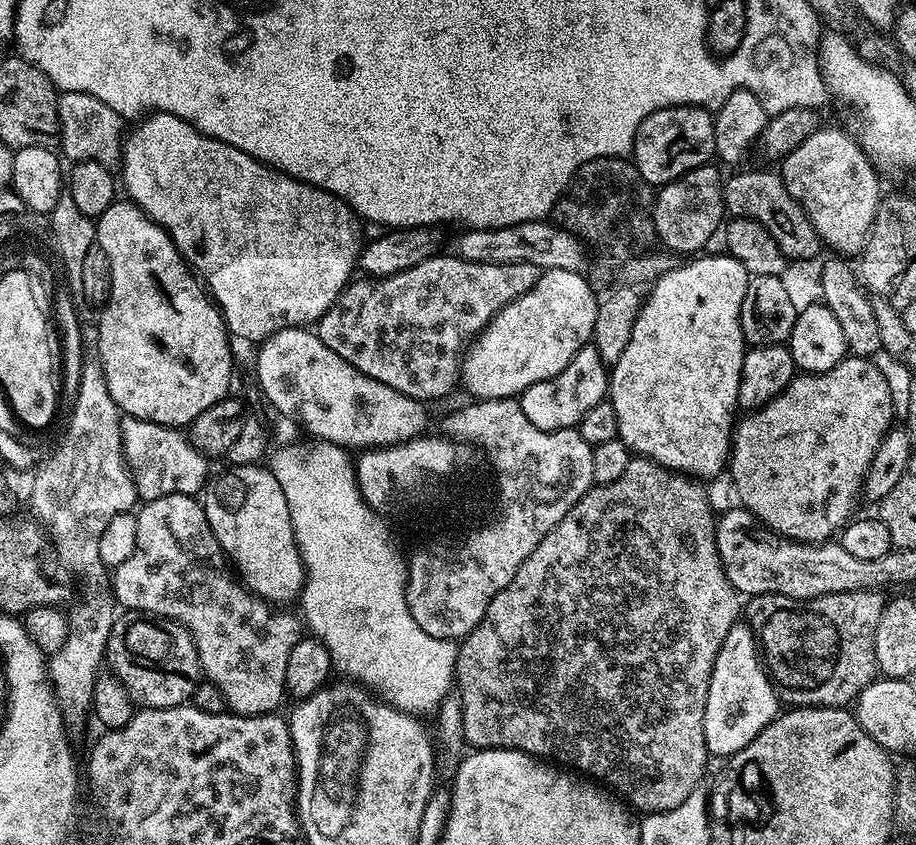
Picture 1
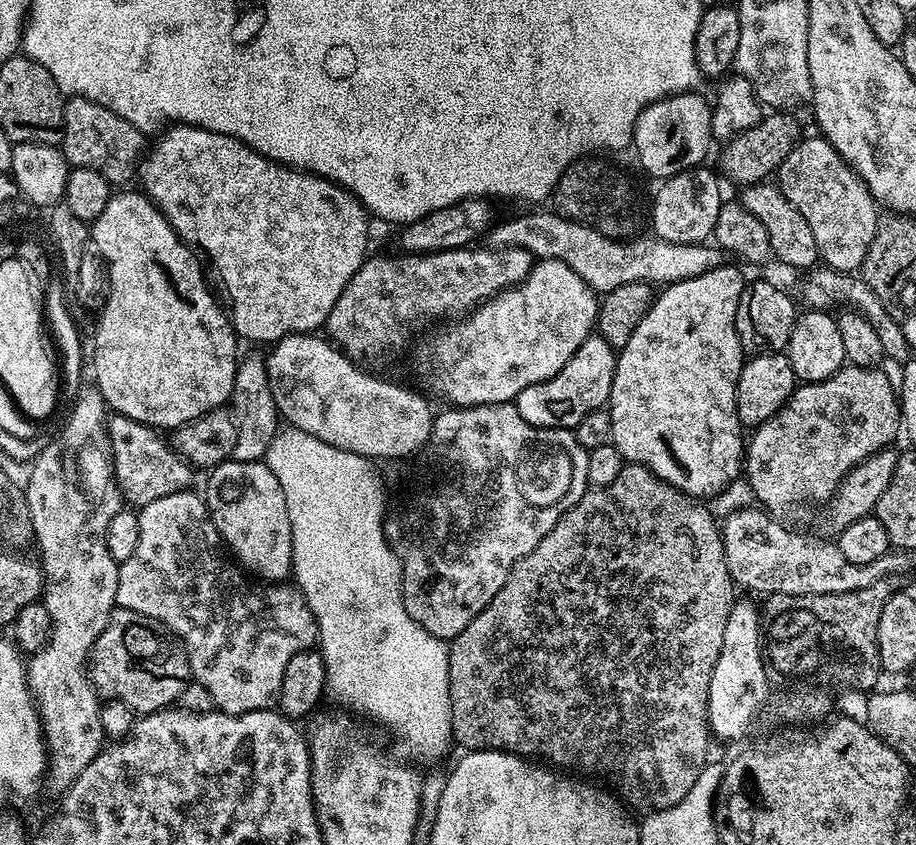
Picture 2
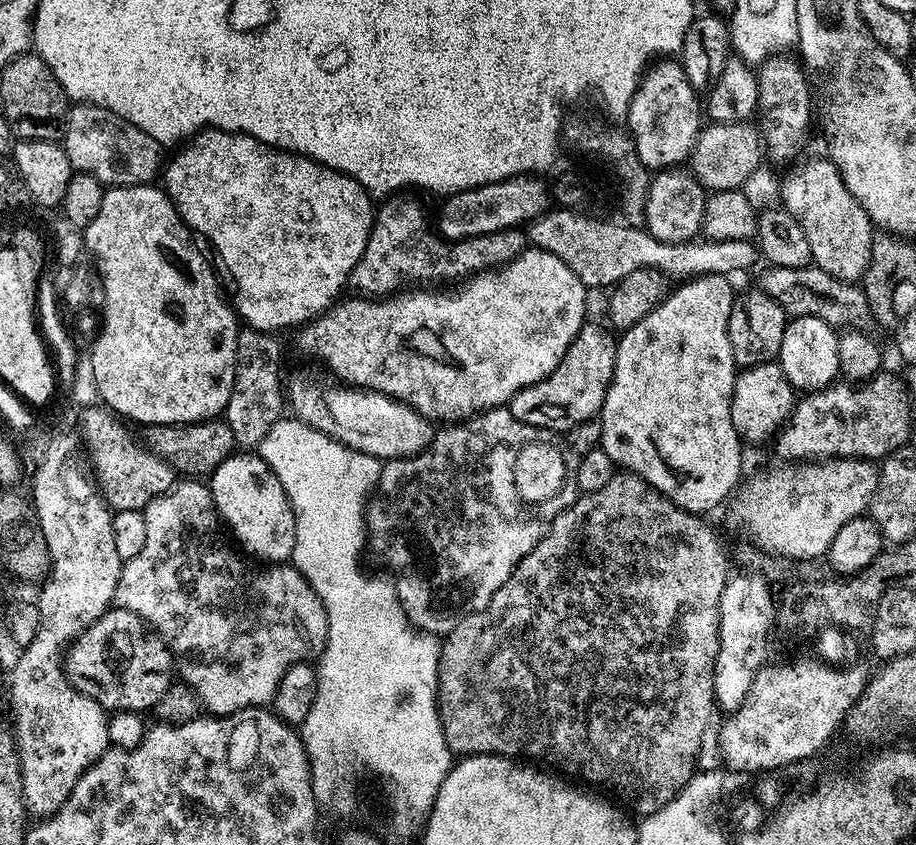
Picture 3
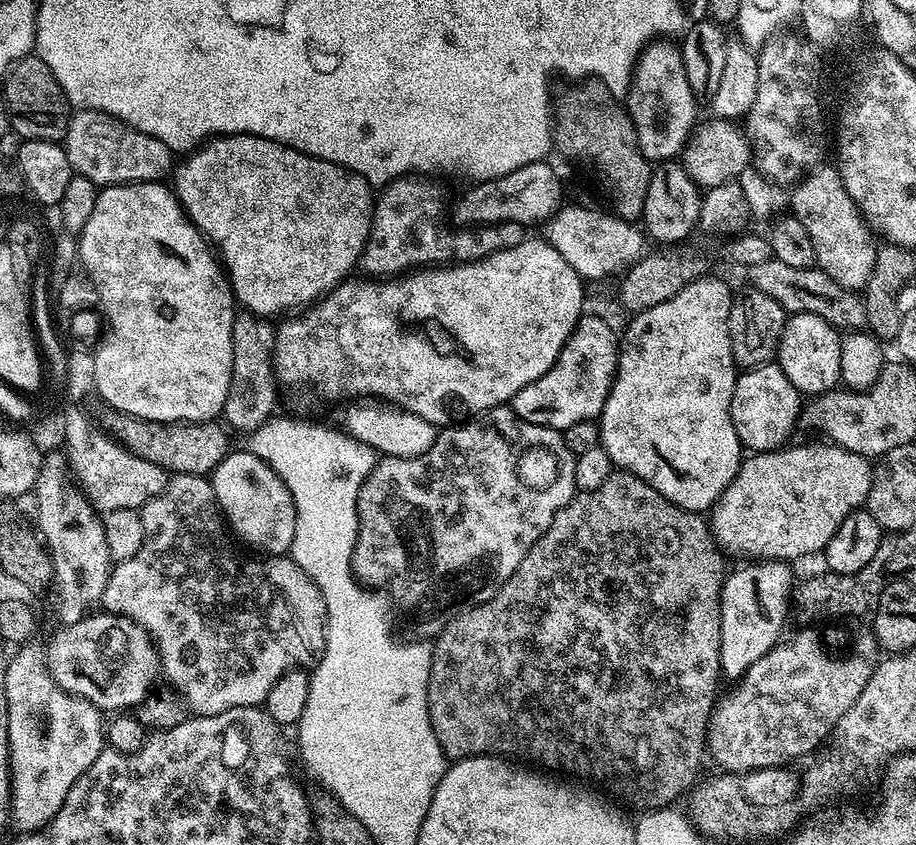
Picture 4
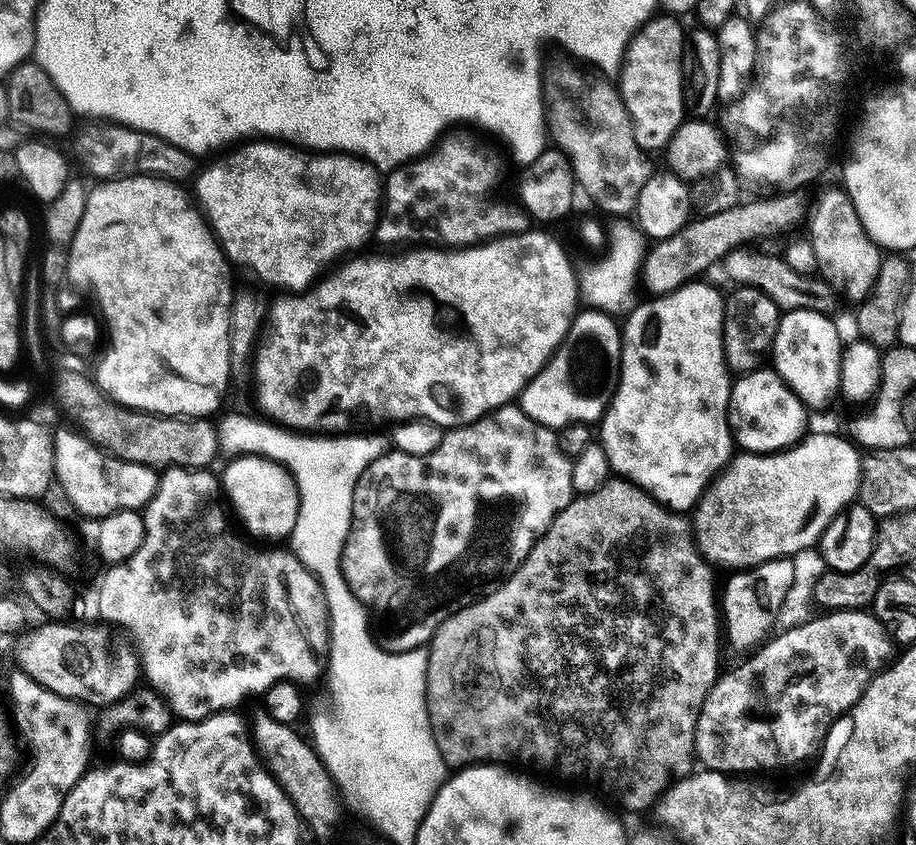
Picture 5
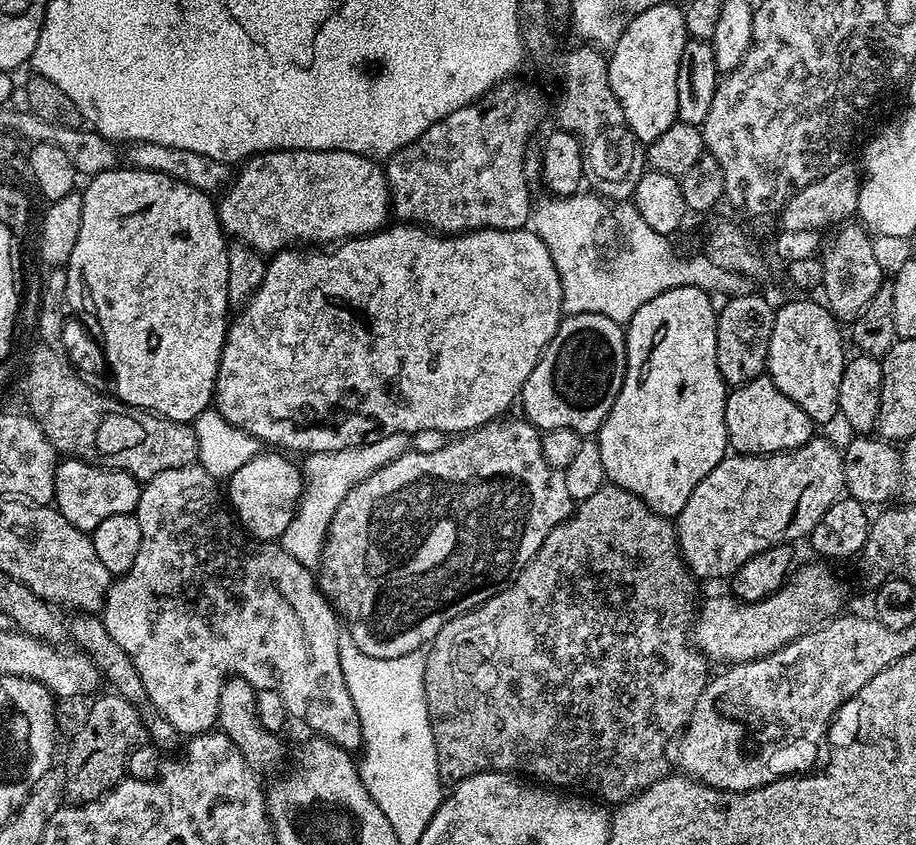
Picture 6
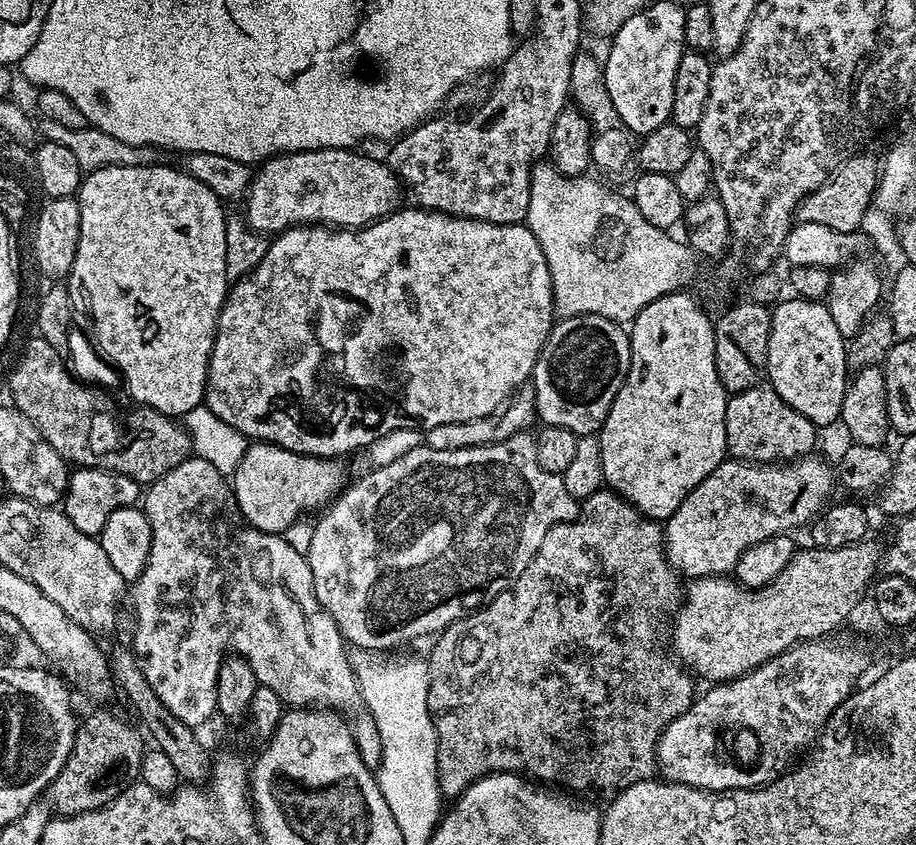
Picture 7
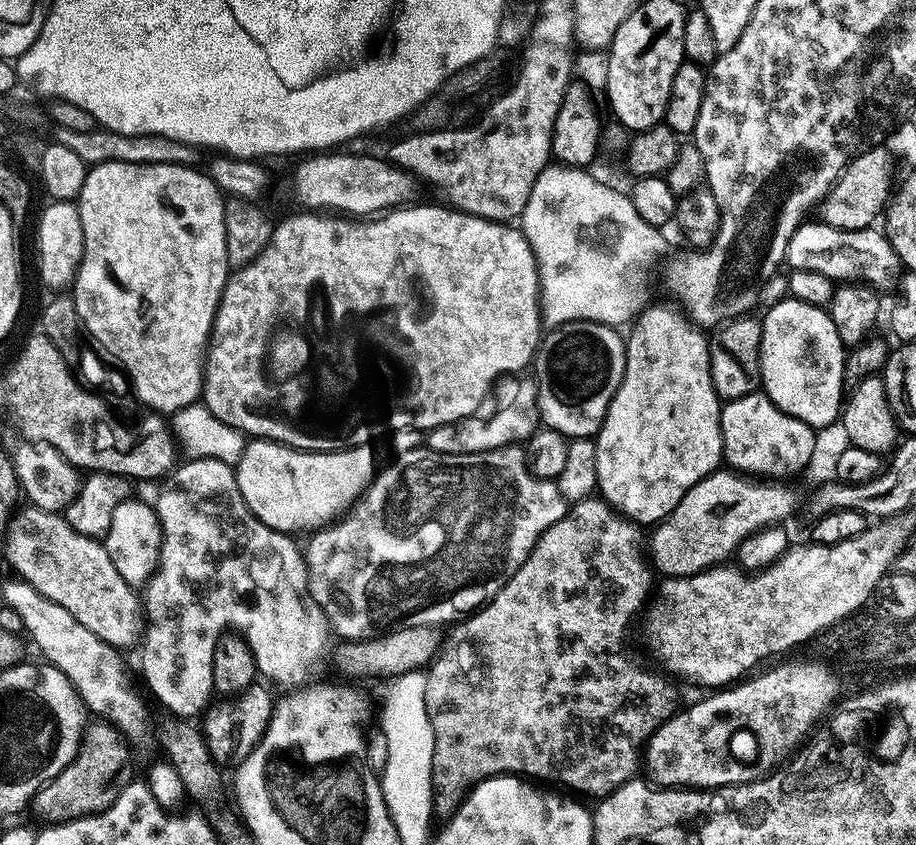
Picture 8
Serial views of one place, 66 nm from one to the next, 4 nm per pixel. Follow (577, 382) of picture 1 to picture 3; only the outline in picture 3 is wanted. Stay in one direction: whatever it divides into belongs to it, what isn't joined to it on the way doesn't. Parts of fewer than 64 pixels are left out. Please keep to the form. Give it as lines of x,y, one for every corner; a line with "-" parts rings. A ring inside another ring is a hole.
585,323
574,342
570,342
562,362
558,362
550,375
527,384
523,390
512,395
510,407
514,418
530,426
542,426
564,434
570,426
593,419
599,413
612,384
618,343
617,337
601,324

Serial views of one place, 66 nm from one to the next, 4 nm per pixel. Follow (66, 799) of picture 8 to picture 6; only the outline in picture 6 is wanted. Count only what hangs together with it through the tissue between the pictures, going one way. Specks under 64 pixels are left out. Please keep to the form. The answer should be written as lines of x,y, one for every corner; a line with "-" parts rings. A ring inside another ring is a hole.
97,695
80,729
72,736
72,753
68,756
68,773
62,776
62,792
69,801
96,800
125,779
128,758
137,745
149,739
141,709
124,696

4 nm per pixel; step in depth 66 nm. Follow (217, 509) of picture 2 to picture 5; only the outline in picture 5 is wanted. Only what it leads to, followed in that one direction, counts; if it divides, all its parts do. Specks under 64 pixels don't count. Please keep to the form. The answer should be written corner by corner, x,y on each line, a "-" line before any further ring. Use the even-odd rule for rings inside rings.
237,456
227,463
222,475
223,495
226,500
228,496
231,511
240,515
241,522
253,532
251,535
261,536
264,542
280,542
283,536
284,539
291,537
300,505
300,495
296,492
291,472
265,456

